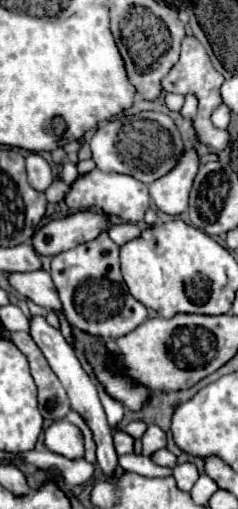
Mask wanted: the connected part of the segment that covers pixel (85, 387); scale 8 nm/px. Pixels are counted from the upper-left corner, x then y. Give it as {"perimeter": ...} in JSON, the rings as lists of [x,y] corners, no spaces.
{"perimeter":[[[31,316],[29,318],[29,336],[33,338],[33,342],[39,346],[39,350],[43,352],[45,360],[49,362],[51,370],[57,374],[57,378],[61,380],[63,388],[67,390],[67,396],[71,400],[71,408],[85,420],[85,424],[89,426],[91,434],[93,434],[93,440],[97,444],[97,466],[111,478],[115,468],[117,468],[117,452],[113,448],[113,432],[107,424],[107,418],[105,418],[105,412],[103,412],[103,406],[101,406],[101,400],[99,400],[99,394],[97,394],[97,386],[93,384],[93,380],[89,378],[89,374],[83,370],[81,362],[77,360],[75,356],[75,350],[71,348],[71,344],[63,338],[61,330],[53,328],[47,324],[47,320],[43,316]]]}

